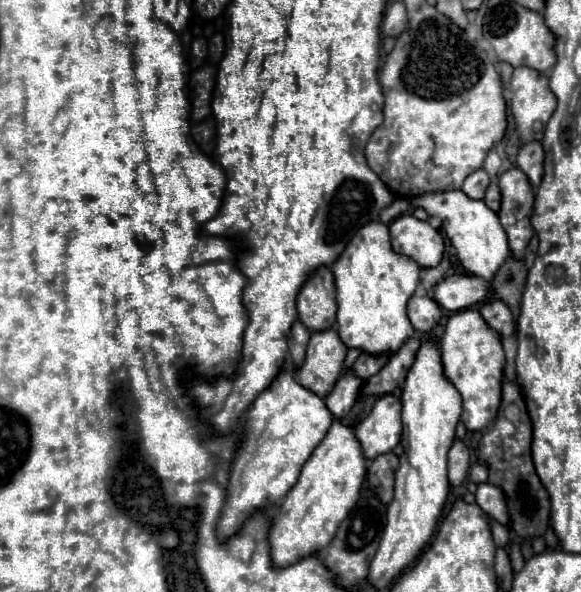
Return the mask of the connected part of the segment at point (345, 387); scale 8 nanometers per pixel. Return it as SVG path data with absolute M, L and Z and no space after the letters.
M347 370L335 382L333 390L325 398L325 404L335 418L343 418L353 408L353 404L357 402L357 396L359 396L359 388L361 388L361 380L355 376L353 370Z

